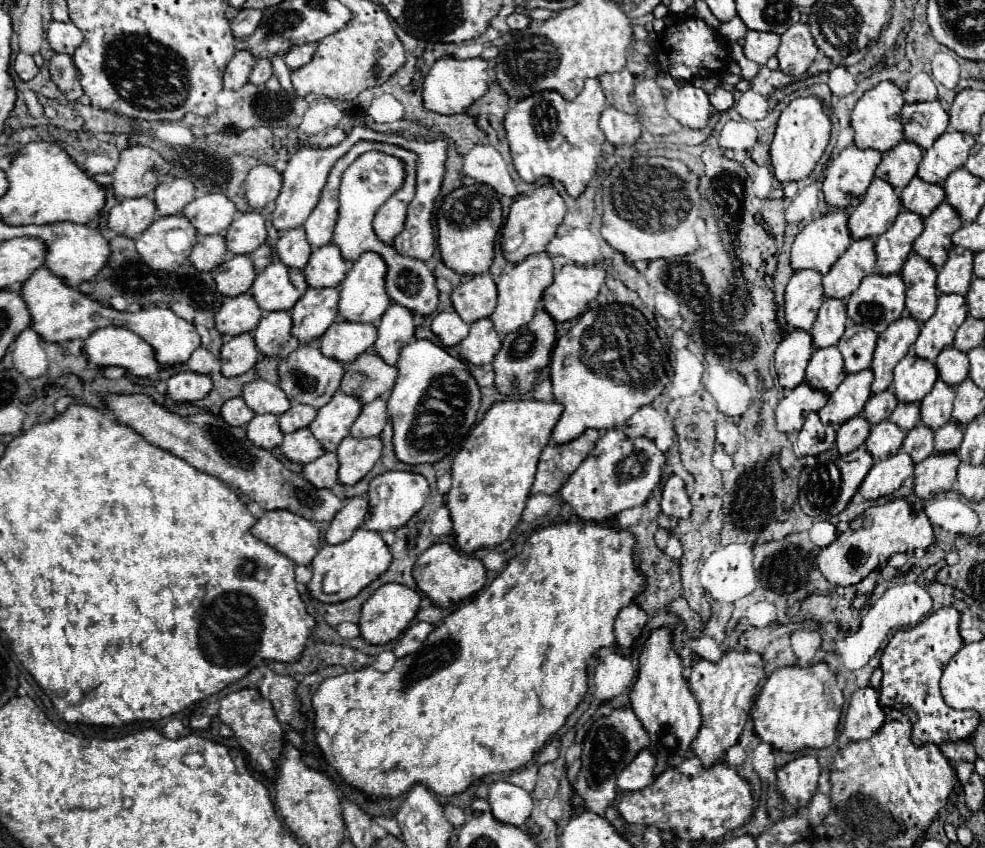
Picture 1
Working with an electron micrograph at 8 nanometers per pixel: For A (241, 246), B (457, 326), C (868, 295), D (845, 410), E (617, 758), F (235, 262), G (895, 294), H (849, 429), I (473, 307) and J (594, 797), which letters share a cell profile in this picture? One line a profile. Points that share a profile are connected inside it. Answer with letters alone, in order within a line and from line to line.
A
B
C G
D
E J
F
H
I

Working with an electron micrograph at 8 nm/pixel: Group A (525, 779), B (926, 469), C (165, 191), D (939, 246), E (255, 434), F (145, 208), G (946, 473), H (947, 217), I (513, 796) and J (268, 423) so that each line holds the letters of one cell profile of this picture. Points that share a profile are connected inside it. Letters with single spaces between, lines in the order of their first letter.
A
B G
C
D H
E J
F
I

